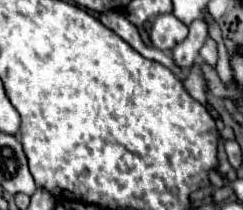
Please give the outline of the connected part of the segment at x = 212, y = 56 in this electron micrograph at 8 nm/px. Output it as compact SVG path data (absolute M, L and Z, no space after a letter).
M208 38L206 42L204 42L204 46L202 46L202 50L200 50L200 56L202 56L202 60L204 62L208 62L208 64L216 64L216 60L218 60L218 48L216 48L216 42L212 40L212 38Z

